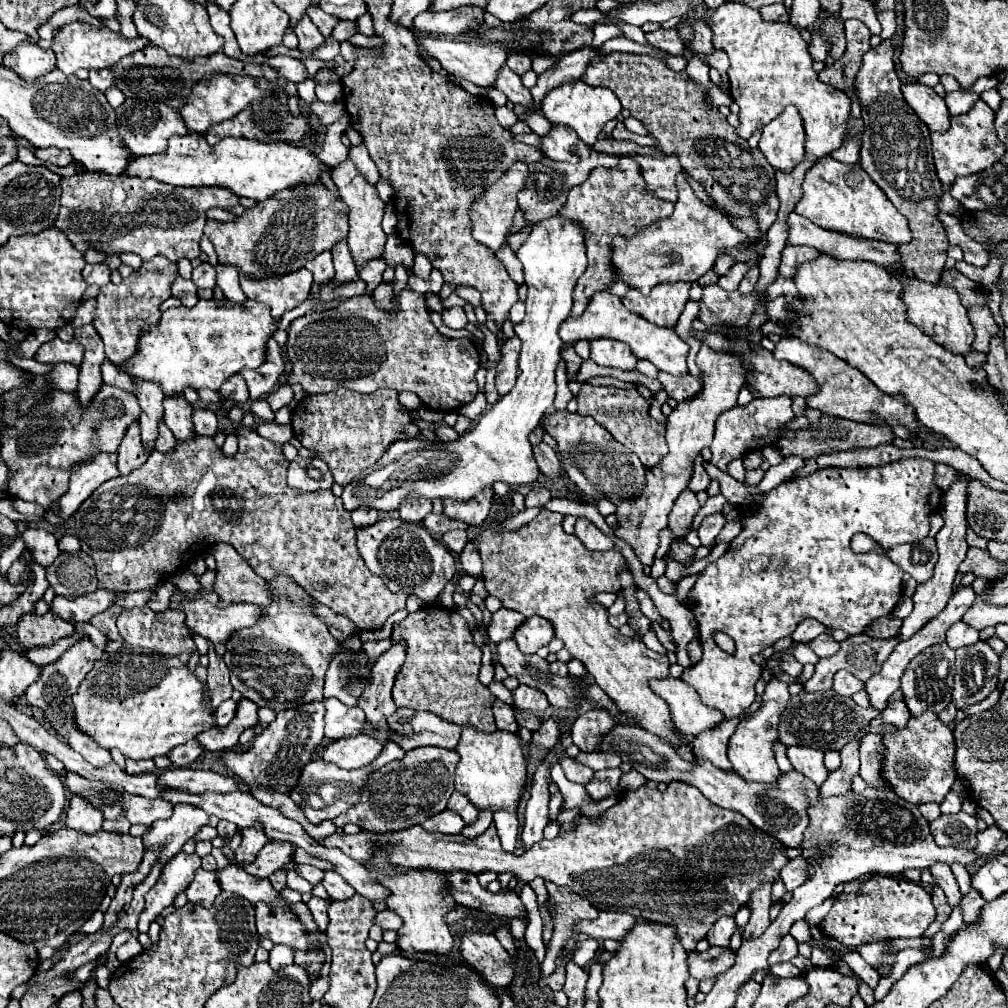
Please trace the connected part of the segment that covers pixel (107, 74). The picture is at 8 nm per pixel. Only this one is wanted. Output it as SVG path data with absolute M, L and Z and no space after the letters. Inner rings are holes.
M104 68L104 70L90 70L90 78L92 86L96 86L100 92L106 92L108 88L114 86L116 78L112 74L112 68Z

